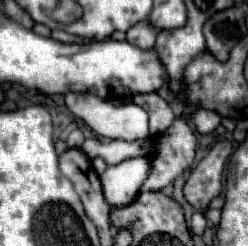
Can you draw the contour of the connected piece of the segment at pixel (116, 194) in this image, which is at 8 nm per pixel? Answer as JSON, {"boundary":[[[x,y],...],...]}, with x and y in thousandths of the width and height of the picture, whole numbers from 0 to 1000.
{"boundary":[[[536,642],[504,650],[472,675],[440,675],[407,707],[415,797],[440,837],[488,846],[544,813],[569,748],[601,707],[601,650],[593,642]]]}

